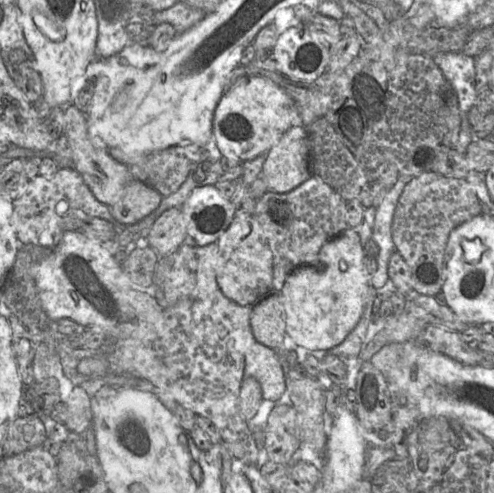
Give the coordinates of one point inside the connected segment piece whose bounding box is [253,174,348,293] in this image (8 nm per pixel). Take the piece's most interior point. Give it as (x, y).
(297, 224)

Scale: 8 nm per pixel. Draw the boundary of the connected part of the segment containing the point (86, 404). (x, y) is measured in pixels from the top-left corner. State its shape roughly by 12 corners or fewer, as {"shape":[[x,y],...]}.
{"shape":[[75,386],[64,425],[71,435],[91,427],[91,398]]}

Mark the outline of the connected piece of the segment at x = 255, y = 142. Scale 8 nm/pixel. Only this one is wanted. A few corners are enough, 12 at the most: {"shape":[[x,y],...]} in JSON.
{"shape":[[264,76],[237,78],[213,115],[229,160],[266,154],[301,125]]}

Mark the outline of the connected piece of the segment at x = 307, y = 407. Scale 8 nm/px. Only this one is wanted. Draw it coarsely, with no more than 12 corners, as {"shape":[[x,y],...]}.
{"shape":[[290,378],[247,422],[267,459],[322,468],[328,379]]}

